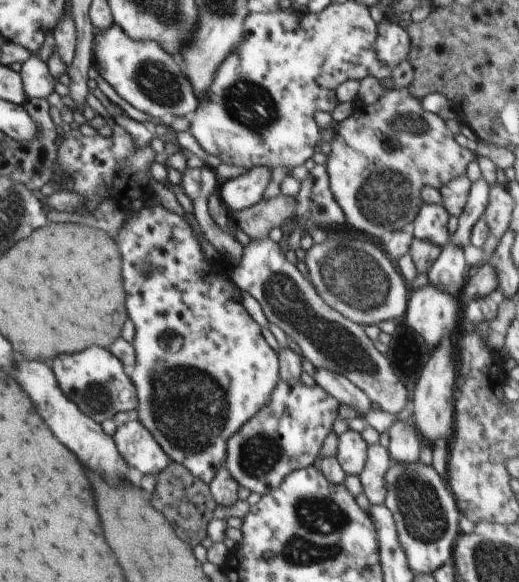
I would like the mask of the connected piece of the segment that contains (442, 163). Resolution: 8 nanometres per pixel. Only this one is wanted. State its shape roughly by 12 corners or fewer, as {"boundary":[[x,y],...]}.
{"boundary":[[409,88],[335,124],[346,222],[383,241],[476,159]]}

